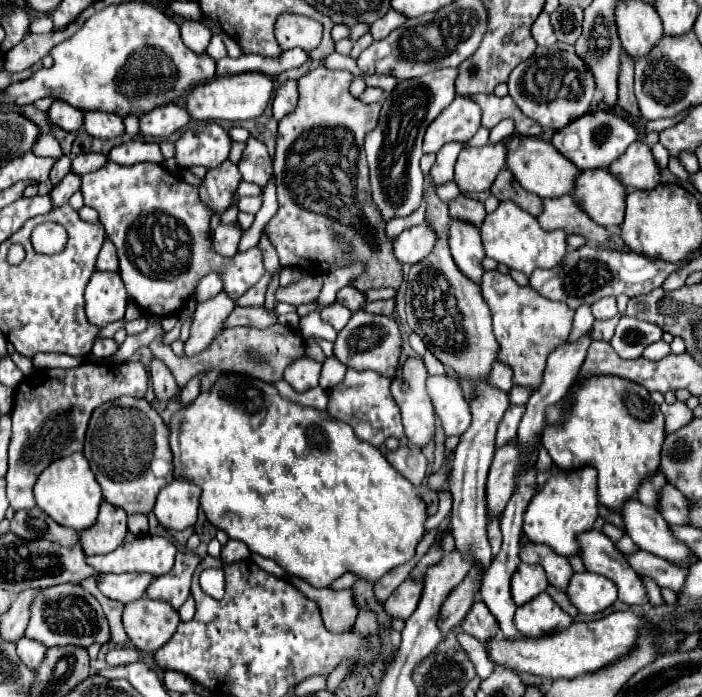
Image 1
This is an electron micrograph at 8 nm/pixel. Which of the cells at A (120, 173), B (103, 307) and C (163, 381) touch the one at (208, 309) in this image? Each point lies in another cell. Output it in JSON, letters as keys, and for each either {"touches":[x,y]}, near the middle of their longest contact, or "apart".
{"A":{"touches":[228,295]},"B":"apart","C":"apart"}

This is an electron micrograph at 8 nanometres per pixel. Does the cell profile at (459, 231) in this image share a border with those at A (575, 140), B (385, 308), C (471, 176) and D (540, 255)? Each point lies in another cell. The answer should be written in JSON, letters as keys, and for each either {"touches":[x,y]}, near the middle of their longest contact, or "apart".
{"A":"apart","B":"apart","C":"apart","D":{"touches":[481,242]}}

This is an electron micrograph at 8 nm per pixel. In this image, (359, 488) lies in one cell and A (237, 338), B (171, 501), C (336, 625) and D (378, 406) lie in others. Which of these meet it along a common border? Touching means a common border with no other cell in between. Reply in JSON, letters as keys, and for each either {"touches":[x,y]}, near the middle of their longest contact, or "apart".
{"A":{"touches":[241,373]},"B":{"touches":[196,485]},"C":{"touches":[308,581]},"D":{"touches":[352,429]}}

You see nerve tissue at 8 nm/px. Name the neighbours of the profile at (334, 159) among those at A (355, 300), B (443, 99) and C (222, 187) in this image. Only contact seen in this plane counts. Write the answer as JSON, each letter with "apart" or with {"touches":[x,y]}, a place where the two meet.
{"A":{"touches":[356,287]},"B":{"touches":[367,166]},"C":"apart"}

